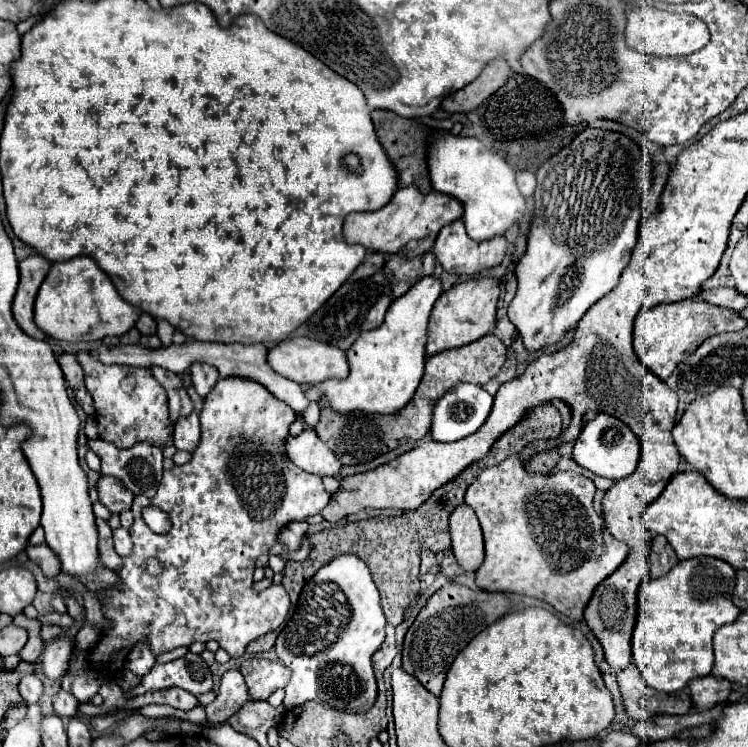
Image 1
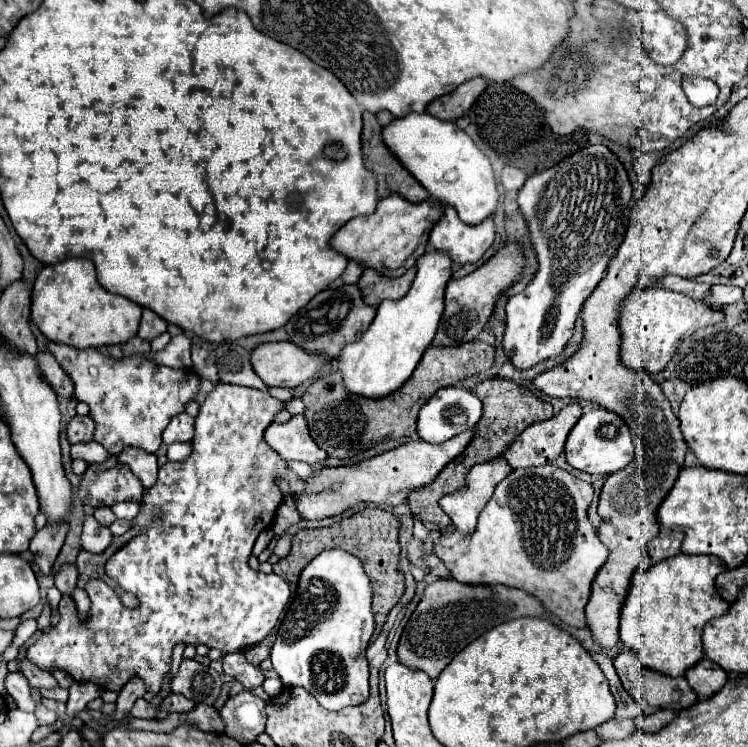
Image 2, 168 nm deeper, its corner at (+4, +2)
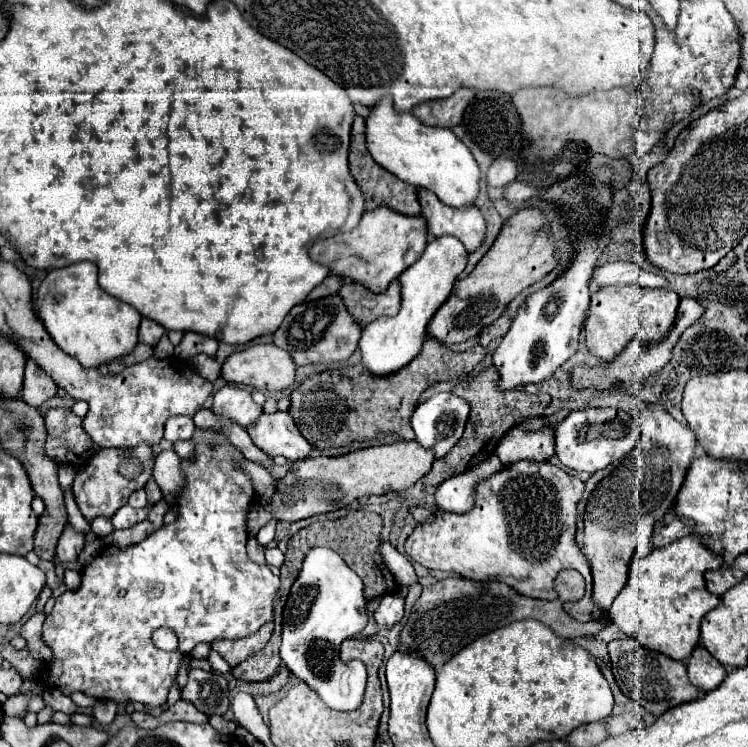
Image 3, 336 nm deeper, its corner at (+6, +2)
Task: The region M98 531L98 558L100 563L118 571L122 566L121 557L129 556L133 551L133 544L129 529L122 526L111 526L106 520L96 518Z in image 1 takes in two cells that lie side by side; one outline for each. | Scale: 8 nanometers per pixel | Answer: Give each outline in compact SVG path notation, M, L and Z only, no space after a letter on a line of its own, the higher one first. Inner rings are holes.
M96 518L96 528L98 531L98 558L100 563L111 570L120 570L122 560L114 548L114 542L112 539L113 526L107 524L106 520Z
M115 526L112 529L112 539L114 548L119 557L129 556L133 551L133 544L129 529L122 528L122 526Z

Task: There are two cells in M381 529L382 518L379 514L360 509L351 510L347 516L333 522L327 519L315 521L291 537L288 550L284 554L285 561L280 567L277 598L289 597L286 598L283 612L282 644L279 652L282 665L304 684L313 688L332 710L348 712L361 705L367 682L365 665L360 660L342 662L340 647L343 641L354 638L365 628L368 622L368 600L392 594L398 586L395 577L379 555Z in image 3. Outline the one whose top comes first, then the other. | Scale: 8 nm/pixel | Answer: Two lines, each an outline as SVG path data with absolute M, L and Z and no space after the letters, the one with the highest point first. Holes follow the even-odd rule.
M360 510L349 511L347 516L330 522L315 521L307 527L299 530L291 537L288 550L286 551L285 561L280 569L280 587L277 598L283 599L290 593L293 582L297 579L301 571L302 562L310 548L328 547L337 552L338 556L343 558L349 568L361 578L364 584L364 596L366 600L378 599L378 596L389 595L394 592L398 586L395 577L389 571L384 561L379 555L380 533L382 529L382 518L379 514Z
M310 548L288 597L279 652L282 665L313 688L328 708L342 712L357 709L363 701L367 672L360 660L342 662L340 647L343 641L360 633L368 622L368 601L361 578L331 548Z

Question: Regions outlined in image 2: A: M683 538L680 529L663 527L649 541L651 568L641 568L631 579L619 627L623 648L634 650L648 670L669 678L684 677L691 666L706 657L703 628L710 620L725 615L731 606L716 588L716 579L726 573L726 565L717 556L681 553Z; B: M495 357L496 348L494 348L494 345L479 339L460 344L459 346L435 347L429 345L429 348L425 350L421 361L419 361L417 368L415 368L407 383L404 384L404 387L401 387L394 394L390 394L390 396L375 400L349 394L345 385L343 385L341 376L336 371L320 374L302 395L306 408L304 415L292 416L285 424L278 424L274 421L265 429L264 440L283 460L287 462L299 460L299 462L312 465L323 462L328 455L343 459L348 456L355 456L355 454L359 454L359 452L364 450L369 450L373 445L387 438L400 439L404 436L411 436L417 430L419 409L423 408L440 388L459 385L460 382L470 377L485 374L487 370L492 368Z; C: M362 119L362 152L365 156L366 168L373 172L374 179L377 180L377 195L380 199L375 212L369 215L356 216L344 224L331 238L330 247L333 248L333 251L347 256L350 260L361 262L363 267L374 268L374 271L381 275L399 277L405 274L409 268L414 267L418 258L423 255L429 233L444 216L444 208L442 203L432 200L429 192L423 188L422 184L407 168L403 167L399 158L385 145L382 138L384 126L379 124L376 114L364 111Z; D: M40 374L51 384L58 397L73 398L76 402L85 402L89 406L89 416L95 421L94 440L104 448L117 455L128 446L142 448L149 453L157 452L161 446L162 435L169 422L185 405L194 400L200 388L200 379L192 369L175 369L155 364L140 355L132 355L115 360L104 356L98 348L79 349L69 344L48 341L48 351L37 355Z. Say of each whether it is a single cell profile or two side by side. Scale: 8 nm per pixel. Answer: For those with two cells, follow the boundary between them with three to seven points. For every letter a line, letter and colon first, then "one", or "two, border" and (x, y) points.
A: two, border (680, 553), (665, 559), (651, 563)
B: two, border (304, 415), (310, 437), (327, 455)
C: two, border (380, 198), (391, 193), (400, 194), (410, 202), (419, 202), (430, 198)
D: two, border (47, 351), (70, 377), (74, 387), (74, 398)

